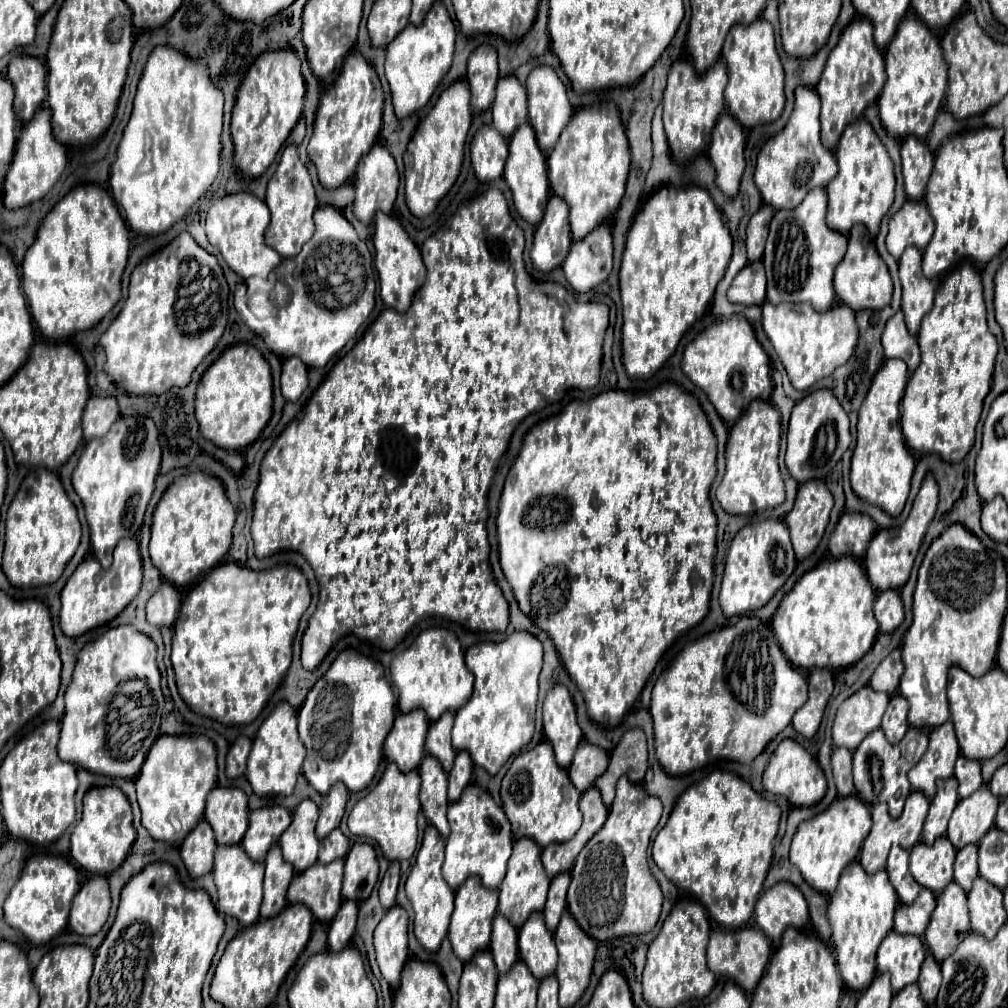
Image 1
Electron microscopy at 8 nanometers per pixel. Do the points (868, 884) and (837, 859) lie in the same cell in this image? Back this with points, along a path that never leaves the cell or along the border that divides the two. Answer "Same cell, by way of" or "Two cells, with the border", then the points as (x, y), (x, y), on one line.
Two cells, with the border (829, 895), (833, 893), (833, 891), (835, 891), (835, 889), (837, 888), (843, 869), (849, 863), (855, 862), (859, 859)

